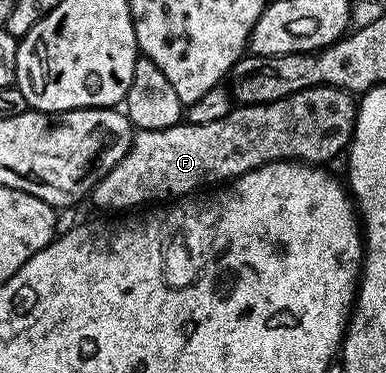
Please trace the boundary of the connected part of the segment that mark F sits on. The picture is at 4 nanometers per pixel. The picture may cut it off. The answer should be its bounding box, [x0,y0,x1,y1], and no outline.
[89,85,356,211]

